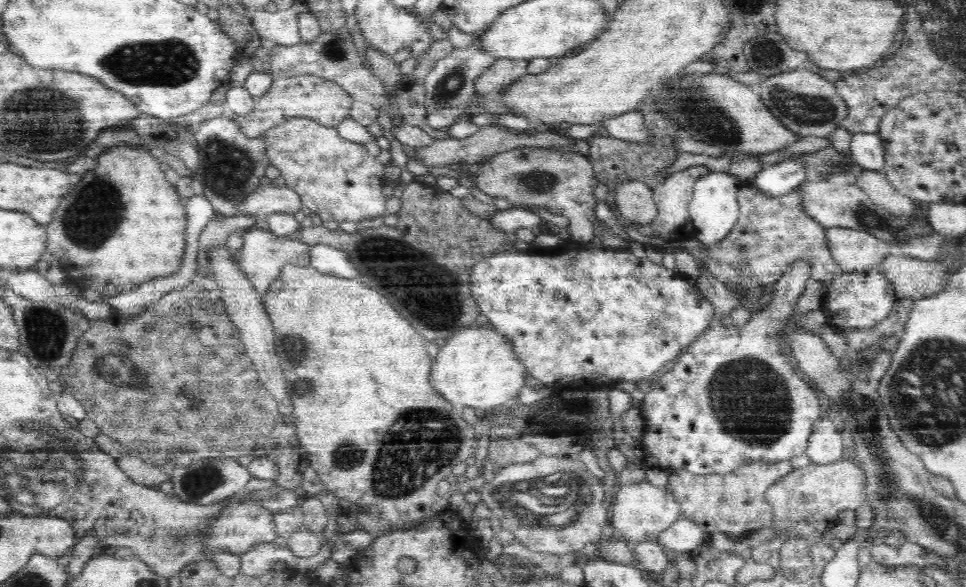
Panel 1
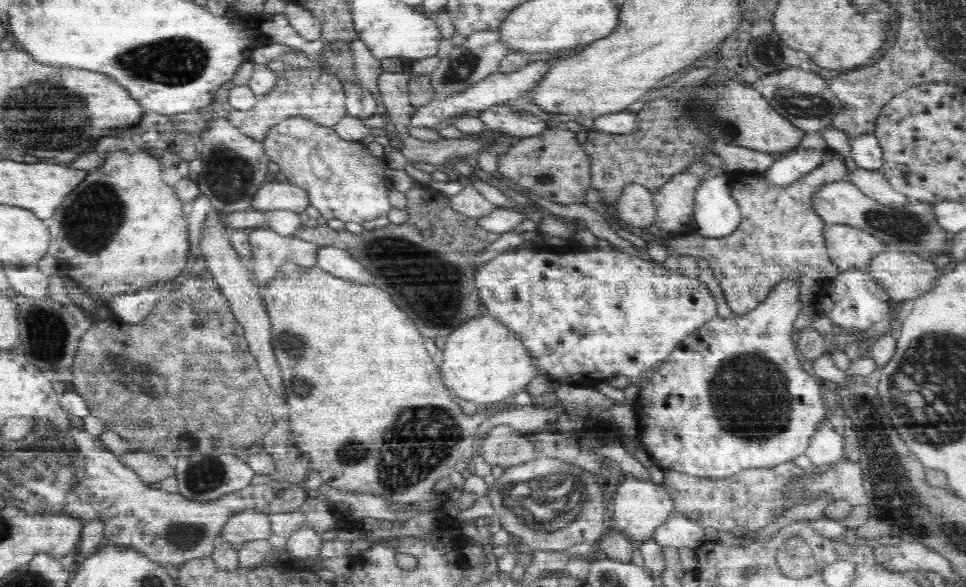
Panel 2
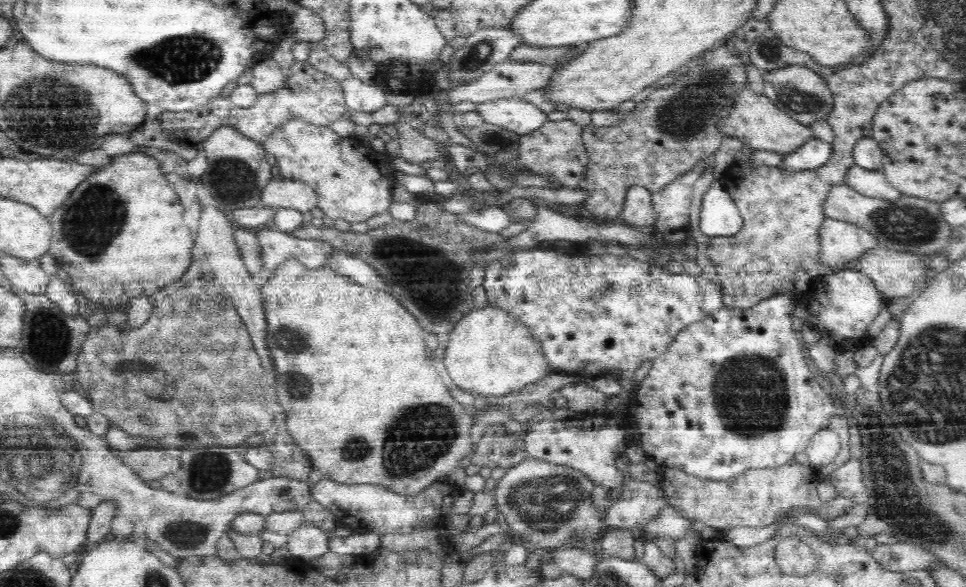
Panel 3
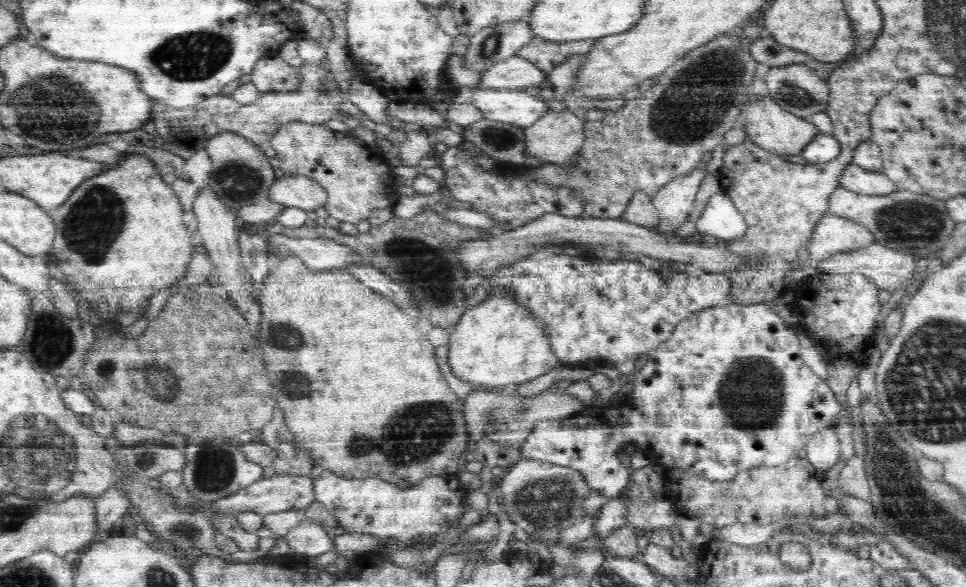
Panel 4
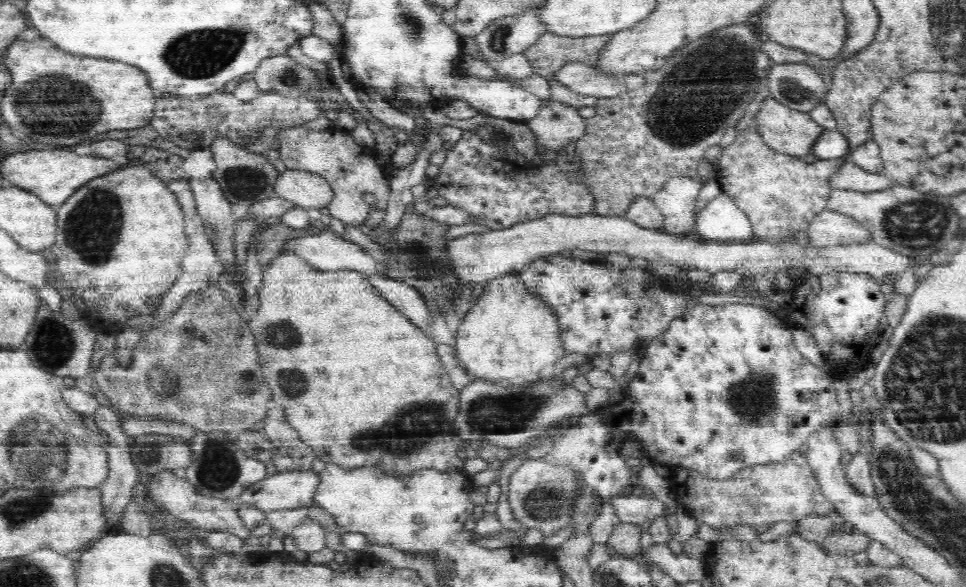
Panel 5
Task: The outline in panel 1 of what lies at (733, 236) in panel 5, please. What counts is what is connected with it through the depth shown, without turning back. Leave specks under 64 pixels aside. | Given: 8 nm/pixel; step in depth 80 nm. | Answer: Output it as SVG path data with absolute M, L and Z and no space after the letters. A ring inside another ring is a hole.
M710 172L695 182L693 198L688 205L689 220L691 220L697 231L697 241L701 242L703 246L724 239L735 227L740 214L738 202L740 184L738 178L726 172Z

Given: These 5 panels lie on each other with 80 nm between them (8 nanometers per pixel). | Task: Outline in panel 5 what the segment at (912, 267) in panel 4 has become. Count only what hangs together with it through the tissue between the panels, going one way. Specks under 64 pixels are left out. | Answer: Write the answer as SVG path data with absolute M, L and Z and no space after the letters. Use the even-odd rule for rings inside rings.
M551 214L539 219L514 224L504 230L488 233L470 233L450 240L446 250L452 271L462 282L480 283L526 268L536 258L560 255L563 251L578 248L592 253L625 254L628 257L643 258L651 266L676 265L684 270L700 269L711 275L716 272L733 271L738 275L762 272L788 271L804 268L808 273L822 275L836 272L868 274L880 285L887 279L904 273L914 266L908 258L889 248L876 244L873 240L864 244L836 244L826 248L798 245L796 239L786 244L774 246L767 240L756 241L694 241L689 237L662 233L656 229L638 226L625 216L602 216L592 214L566 216Z

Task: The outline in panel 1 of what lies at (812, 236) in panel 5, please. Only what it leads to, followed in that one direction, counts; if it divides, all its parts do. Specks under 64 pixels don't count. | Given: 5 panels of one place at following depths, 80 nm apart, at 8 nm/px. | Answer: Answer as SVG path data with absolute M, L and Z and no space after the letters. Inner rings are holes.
M853 228L825 229L828 248L843 273L871 270L894 253L893 244Z

